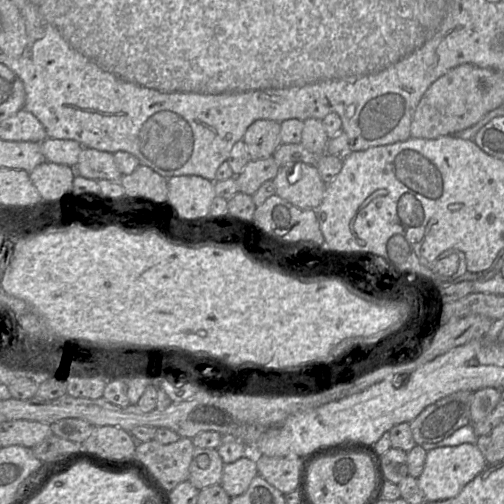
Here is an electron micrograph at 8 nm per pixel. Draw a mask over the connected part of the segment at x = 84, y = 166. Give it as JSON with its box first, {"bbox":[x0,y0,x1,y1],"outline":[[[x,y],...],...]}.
{"bbox":[74,147,122,182],"outline":[[[83,147],[74,169],[76,175],[92,180],[107,179],[120,182],[122,177],[113,153],[89,147]]]}

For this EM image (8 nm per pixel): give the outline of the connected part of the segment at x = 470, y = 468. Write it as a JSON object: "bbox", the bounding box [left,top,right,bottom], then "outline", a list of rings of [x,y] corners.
{"bbox":[417,444,487,502],"outline":[[[475,444],[439,447],[427,451],[423,472],[417,478],[426,502],[438,502],[456,497],[461,490],[481,473],[487,462]]]}

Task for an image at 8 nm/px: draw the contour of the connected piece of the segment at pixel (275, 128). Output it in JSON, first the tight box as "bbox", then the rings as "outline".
{"bbox":[243,119,282,160],"outline":[[[268,119],[256,120],[247,128],[243,140],[250,155],[250,160],[273,156],[282,144],[280,128],[279,122]]]}

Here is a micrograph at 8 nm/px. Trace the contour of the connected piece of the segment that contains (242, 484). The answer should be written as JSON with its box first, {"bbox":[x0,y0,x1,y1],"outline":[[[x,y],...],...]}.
{"bbox":[221,456,257,497],"outline":[[[245,456],[235,462],[224,464],[221,486],[230,497],[237,497],[248,489],[257,475],[256,457]]]}

